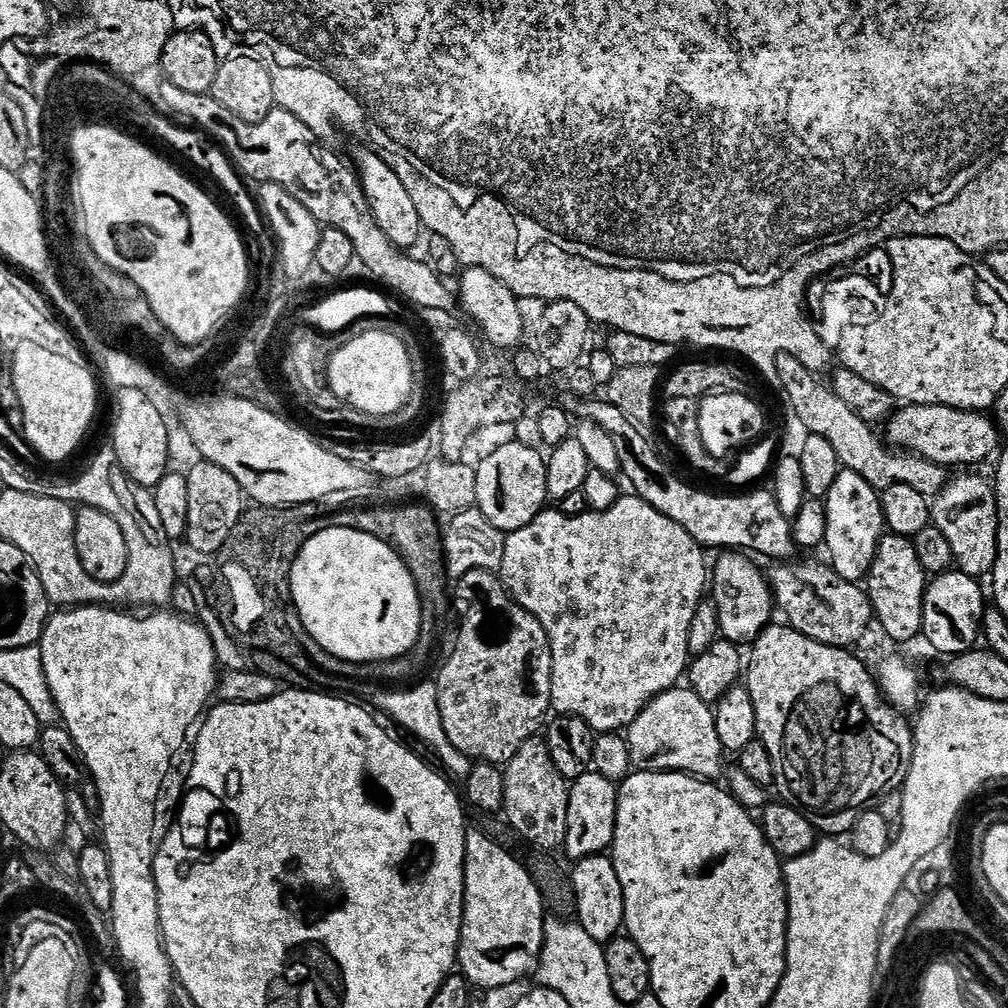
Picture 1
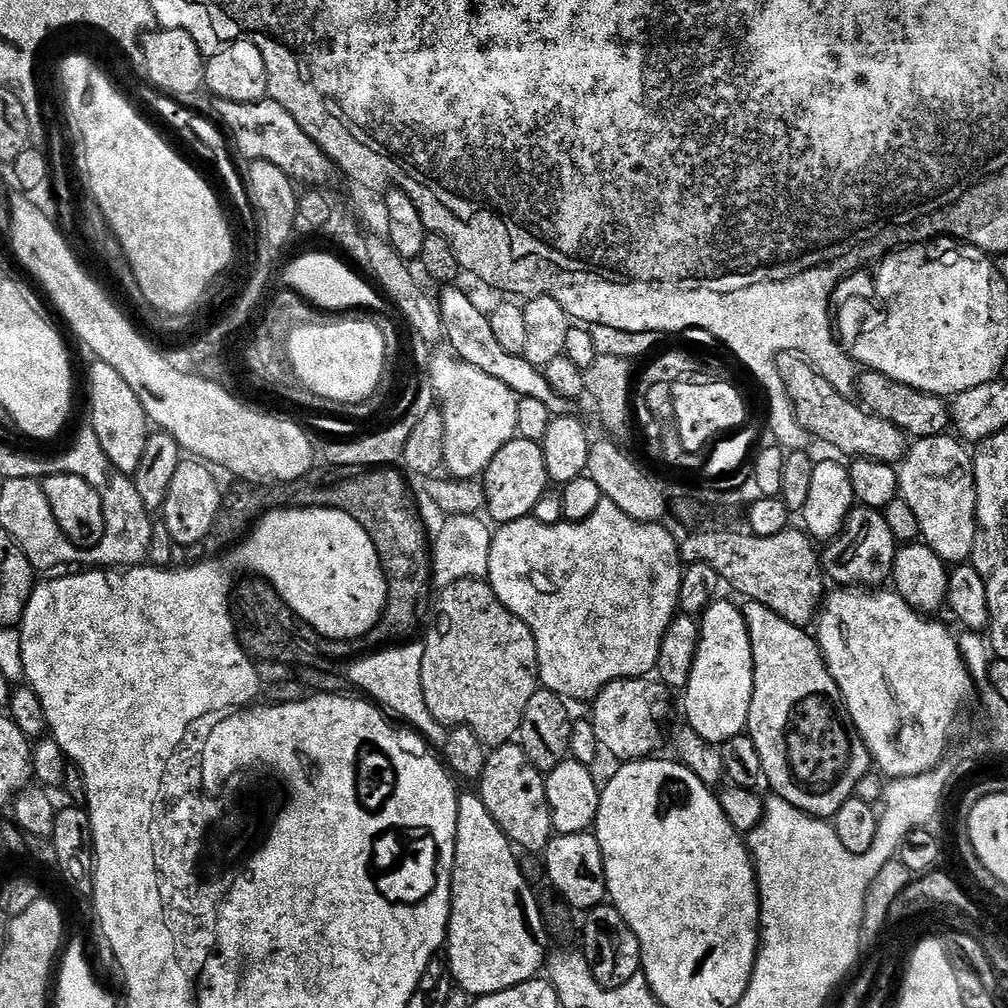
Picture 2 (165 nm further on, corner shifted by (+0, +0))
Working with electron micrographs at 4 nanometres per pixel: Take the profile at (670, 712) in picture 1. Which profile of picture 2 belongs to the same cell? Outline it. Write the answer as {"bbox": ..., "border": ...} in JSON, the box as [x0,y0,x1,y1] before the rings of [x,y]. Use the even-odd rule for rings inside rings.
{"bbox":[590,678,669,761],"border":[[[652,678],[615,680],[591,701],[590,719],[601,749],[613,752],[617,761],[643,760],[651,757],[660,744],[660,715],[668,708],[669,689]]]}

